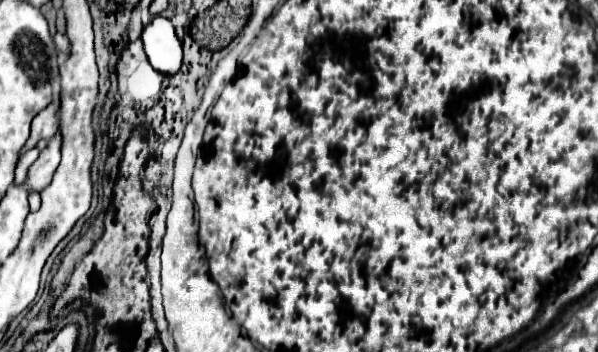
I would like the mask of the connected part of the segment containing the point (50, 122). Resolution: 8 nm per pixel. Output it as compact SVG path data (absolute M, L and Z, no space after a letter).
M54 94L54 102L48 104L42 112L38 112L38 116L32 120L30 142L26 142L22 154L24 154L26 150L34 148L38 140L50 138L50 134L54 134L54 130L58 128L58 110L60 110L60 94Z

